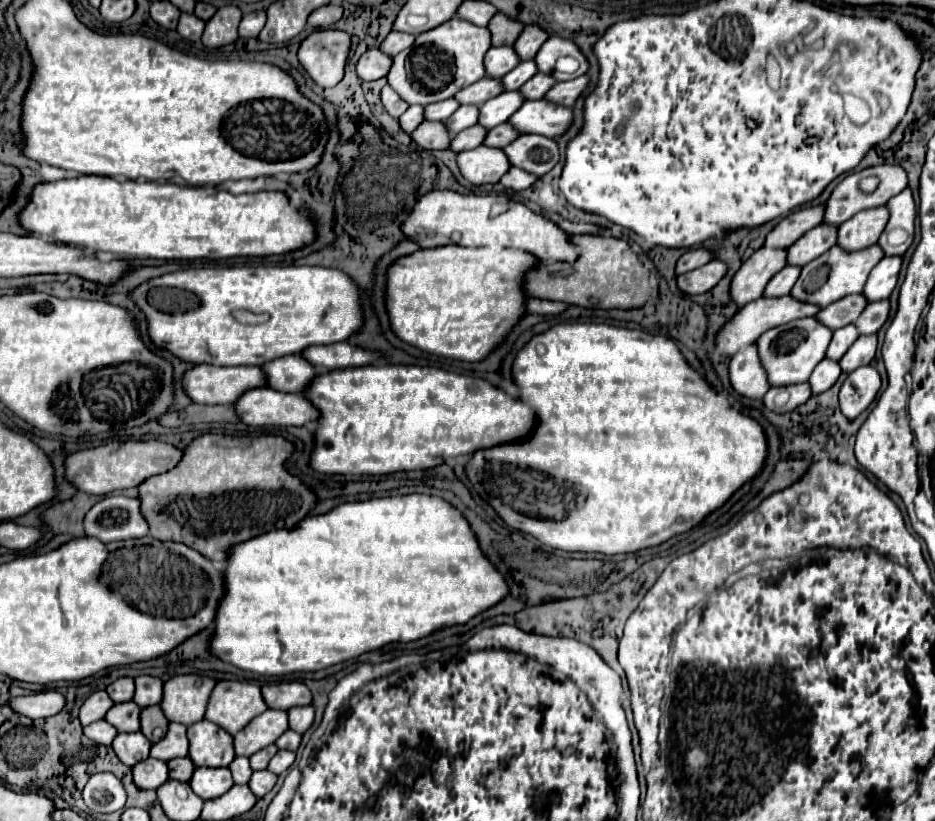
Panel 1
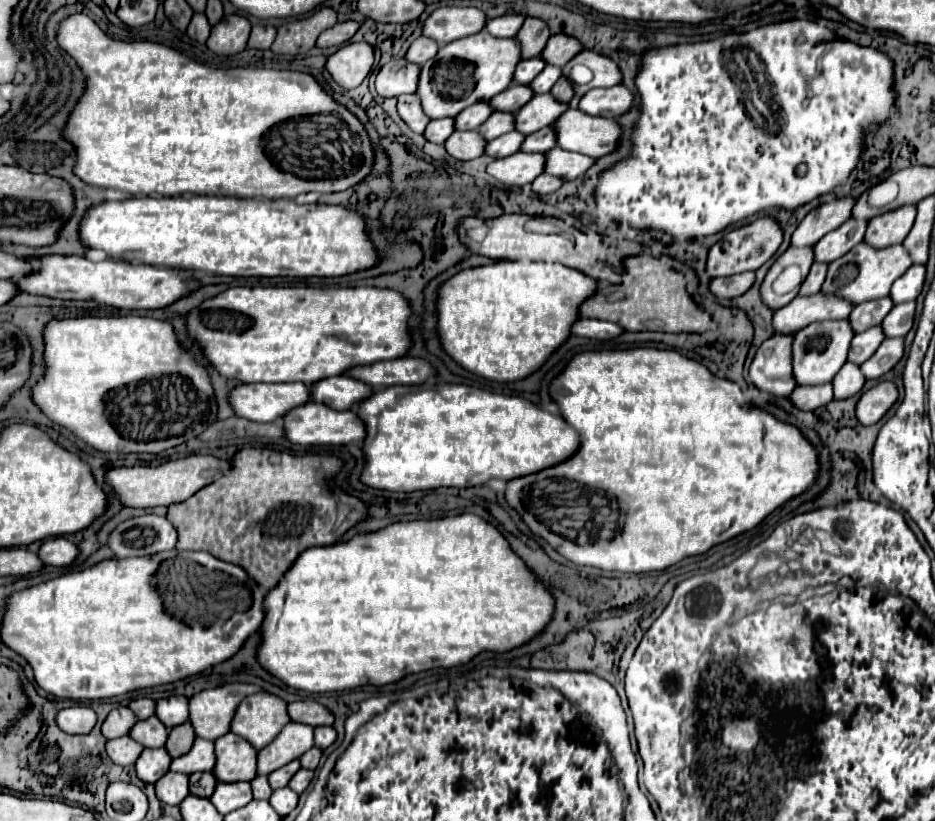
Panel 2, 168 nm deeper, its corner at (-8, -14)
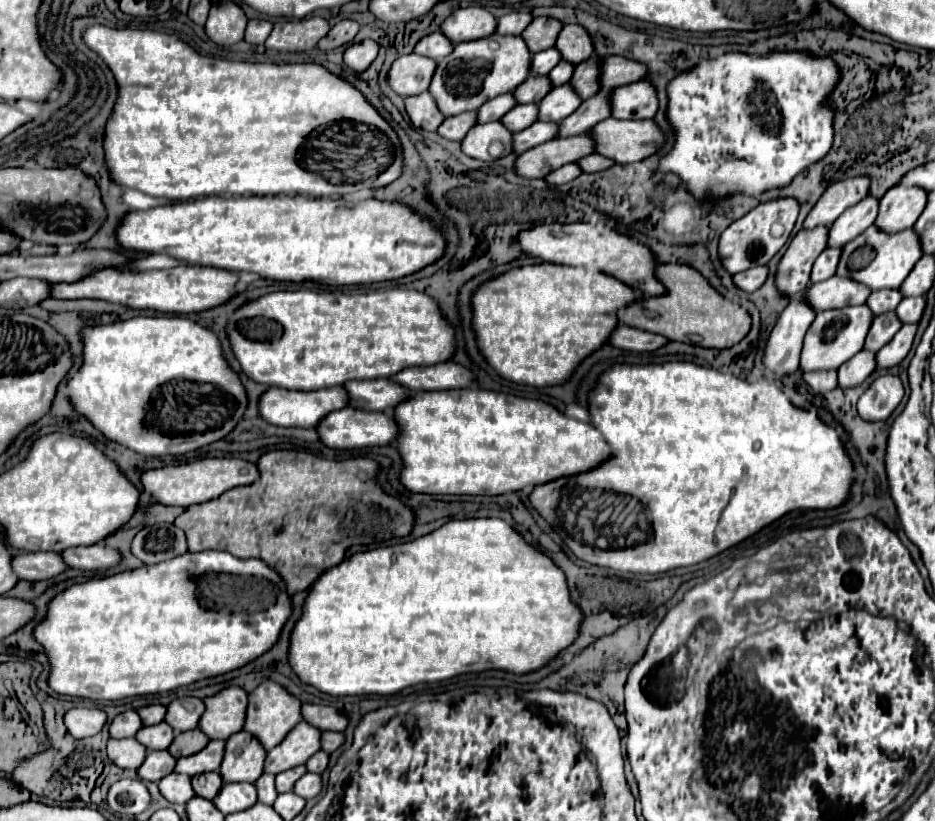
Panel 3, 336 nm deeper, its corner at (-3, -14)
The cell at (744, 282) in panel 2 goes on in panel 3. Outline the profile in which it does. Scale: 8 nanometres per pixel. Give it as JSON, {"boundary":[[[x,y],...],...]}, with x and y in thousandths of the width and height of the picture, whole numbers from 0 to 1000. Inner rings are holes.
{"boundary":[[[809,324],[802,329],[789,331],[785,336],[785,346],[796,356],[806,356],[819,343],[819,339],[821,339],[821,324]]]}

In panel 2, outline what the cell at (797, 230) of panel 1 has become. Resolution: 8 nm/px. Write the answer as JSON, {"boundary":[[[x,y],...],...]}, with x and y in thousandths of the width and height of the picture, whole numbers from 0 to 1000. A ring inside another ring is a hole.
{"boundary":[[[895,241],[891,246],[878,248],[876,253],[867,256],[859,270],[852,275],[852,280],[846,287],[846,300],[872,300],[884,283],[897,278],[902,270],[910,266],[910,253],[914,248],[914,241]]]}

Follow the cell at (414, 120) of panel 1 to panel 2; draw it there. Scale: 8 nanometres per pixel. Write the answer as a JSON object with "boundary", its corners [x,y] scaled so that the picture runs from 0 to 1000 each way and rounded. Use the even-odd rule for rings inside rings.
{"boundary":[[[472,144],[472,146],[461,146],[452,161],[455,171],[465,173],[465,175],[474,175],[478,166],[484,163],[484,153],[482,153],[484,144]]]}

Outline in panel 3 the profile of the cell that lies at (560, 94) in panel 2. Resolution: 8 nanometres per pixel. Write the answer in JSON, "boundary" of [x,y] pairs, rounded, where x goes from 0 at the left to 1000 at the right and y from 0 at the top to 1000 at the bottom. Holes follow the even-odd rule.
{"boundary":[[[635,66],[633,71],[616,80],[614,95],[610,97],[610,102],[618,110],[620,119],[627,122],[642,110],[642,78],[644,78],[644,68]]]}

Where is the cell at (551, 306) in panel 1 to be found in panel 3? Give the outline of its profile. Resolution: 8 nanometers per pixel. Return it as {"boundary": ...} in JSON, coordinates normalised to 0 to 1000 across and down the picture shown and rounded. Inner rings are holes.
{"boundary":[[[663,395],[655,409],[652,409],[652,419],[661,421],[665,426],[674,426],[674,429],[699,429],[708,421],[712,421],[717,414],[697,404],[689,404],[689,402],[680,402],[674,397]]]}

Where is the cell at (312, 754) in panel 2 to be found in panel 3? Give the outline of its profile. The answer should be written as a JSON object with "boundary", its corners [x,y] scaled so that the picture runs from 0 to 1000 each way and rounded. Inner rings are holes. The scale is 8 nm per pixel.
{"boundary":[[[342,914],[340,918],[336,918],[336,923],[332,923],[332,928],[327,928],[327,935],[329,935],[329,940],[344,943],[351,935],[351,926],[353,926],[353,921],[347,914]]]}

